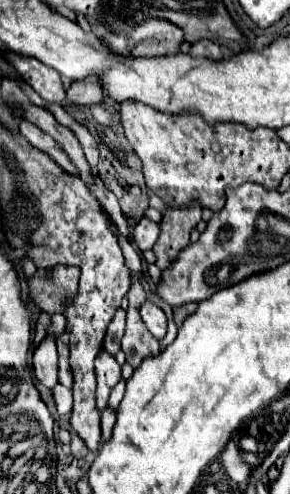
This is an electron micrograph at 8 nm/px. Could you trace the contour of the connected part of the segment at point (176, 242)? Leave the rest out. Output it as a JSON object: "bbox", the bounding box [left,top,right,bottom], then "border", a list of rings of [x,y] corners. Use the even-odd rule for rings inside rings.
{"bbox":[155,201,201,269],"border":[[[195,201],[195,205],[189,205],[187,209],[169,209],[163,213],[161,219],[161,235],[159,241],[155,243],[155,257],[157,257],[157,267],[165,269],[175,255],[189,245],[189,235],[191,229],[201,221],[201,205]]]}

